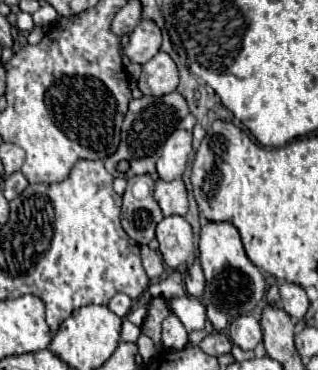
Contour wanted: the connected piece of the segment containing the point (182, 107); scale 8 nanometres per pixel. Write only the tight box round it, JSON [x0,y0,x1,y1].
[104,91,188,179]

